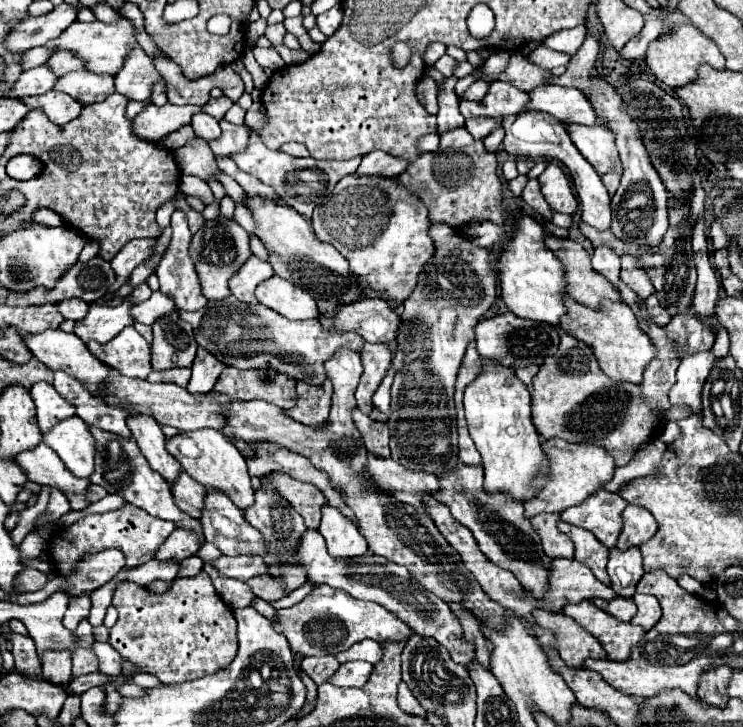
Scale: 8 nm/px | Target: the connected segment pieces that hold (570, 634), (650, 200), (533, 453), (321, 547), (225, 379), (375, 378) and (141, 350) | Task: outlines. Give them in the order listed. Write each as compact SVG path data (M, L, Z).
M534 609L532 617L542 629L550 631L556 637L556 651L568 667L582 667L584 659L588 657L606 659L602 645L574 619L562 613L548 613L542 609Z
M588 35L584 45L570 59L566 73L558 75L552 83L580 89L588 97L588 101L592 101L592 107L596 109L596 117L608 123L610 131L616 135L616 147L622 159L624 175L616 195L612 197L612 233L622 241L638 239L642 245L660 245L668 229L668 209L666 209L668 193L662 185L662 179L658 177L658 171L654 169L654 165L650 165L650 155L646 153L646 147L638 133L638 125L634 125L634 119L626 113L622 105L622 97L612 85L608 85L604 79L594 75L594 59L598 51L600 51L598 41Z
M484 361L482 373L476 377L474 383L470 383L464 389L464 409L466 409L470 437L476 443L478 453L482 455L486 491L510 493L518 501L526 501L534 497L538 493L534 489L534 481L536 477L546 473L546 455L540 449L540 437L530 415L530 391L522 381L518 381L514 369L504 369L504 365L498 365L498 361Z
M308 529L298 545L298 557L302 561L302 567L308 571L308 579L314 585L326 583L332 589L342 589L354 599L374 601L382 605L384 609L390 609L400 621L404 621L412 633L420 637L434 637L444 649L450 653L450 657L464 667L470 667L470 661L476 659L476 645L464 641L464 631L456 615L450 611L450 607L438 599L434 593L426 591L418 581L414 581L408 573L408 569L394 565L378 555L362 555L354 559L332 559L326 551L324 537L320 531Z
M226 367L214 387L214 391L228 395L234 401L264 399L280 409L292 409L296 405L296 383L284 373L272 369L240 371Z
M366 343L362 351L363 374L355 391L357 408L362 413L370 413L374 409L372 405L372 395L378 389L380 381L384 379L386 371L390 369L392 361L392 351L388 345L372 345Z
M130 325L124 327L112 341L100 345L96 341L88 343L90 353L112 369L126 377L146 379L152 371L150 367L150 345L144 337Z

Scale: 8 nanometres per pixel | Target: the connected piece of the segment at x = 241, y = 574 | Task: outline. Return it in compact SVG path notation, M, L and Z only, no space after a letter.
M220 555L216 561L208 563L212 563L224 577L234 577L240 581L248 581L254 575L268 573L268 565L262 561L262 557L252 557L252 555L236 555L236 557Z

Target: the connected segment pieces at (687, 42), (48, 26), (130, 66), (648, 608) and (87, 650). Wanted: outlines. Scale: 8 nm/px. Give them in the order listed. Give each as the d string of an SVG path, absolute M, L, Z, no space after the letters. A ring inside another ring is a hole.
M686 17L680 21L680 25L672 21L670 33L654 39L646 51L646 65L650 67L654 77L668 87L682 87L692 83L696 79L696 69L702 63L708 63L714 69L724 69L724 57L718 47L706 35L702 35Z
M62 3L46 15L26 17L14 27L14 31L10 31L10 37L6 37L6 49L10 49L10 53L24 53L32 47L44 45L50 39L56 39L70 23L76 21L76 13L78 7Z
M138 47L130 49L122 71L114 79L116 79L116 91L120 95L134 101L148 101L152 85L162 77L156 71L152 59Z
M636 593L634 595L634 603L638 605L638 613L632 617L632 623L644 627L646 631L650 631L660 621L660 617L662 617L658 599L652 597L652 595L640 595L640 593Z
M84 619L76 633L76 651L72 653L72 677L80 677L86 673L98 673L98 661L92 651L92 625Z

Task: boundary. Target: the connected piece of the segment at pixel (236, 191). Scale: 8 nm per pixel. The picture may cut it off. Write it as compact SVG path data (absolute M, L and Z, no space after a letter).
M222 171L218 173L218 177L216 177L216 179L224 185L226 193L228 193L236 203L240 203L240 199L244 197L244 195L242 195L242 193L244 193L244 191L242 191L242 187L240 187L232 177L226 177L226 173L222 173Z

